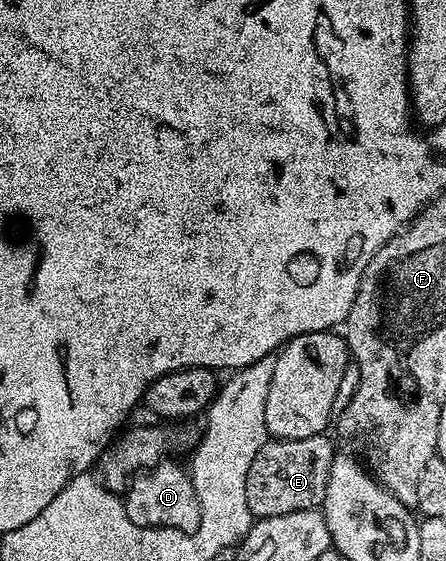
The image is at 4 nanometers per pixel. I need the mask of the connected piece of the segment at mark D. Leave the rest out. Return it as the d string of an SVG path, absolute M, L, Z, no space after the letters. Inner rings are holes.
M161 461L155 467L135 476L123 496L124 508L143 527L172 527L176 531L196 531L202 521L202 509L192 484L192 476L173 461Z

